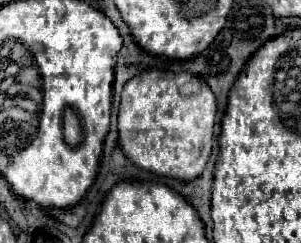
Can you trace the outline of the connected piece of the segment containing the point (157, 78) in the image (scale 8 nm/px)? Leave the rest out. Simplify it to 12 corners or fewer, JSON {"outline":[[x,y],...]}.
{"outline":[[187,72],[123,88],[119,146],[181,182],[213,150],[215,96]]}

